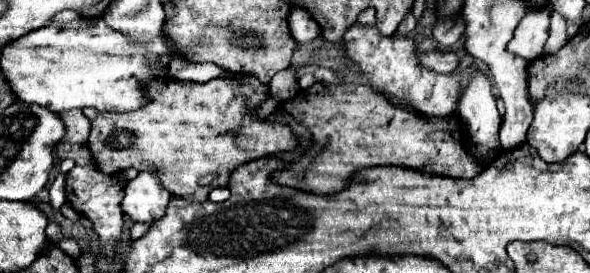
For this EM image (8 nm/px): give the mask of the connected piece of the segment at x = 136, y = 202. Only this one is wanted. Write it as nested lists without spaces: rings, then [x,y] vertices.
[[[141,171],[127,183],[121,207],[133,221],[153,223],[165,215],[169,199],[171,193],[163,187],[157,171]]]

